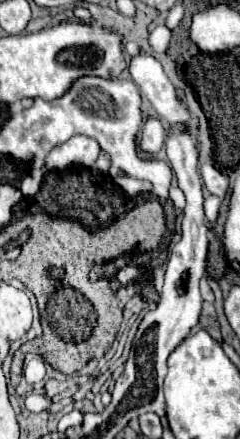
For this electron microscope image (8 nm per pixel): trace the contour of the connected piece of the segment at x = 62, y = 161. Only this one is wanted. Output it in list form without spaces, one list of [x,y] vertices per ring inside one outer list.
[[[73,135],[69,141],[53,147],[45,157],[45,171],[67,167],[91,167],[99,157],[99,145],[83,135]]]

